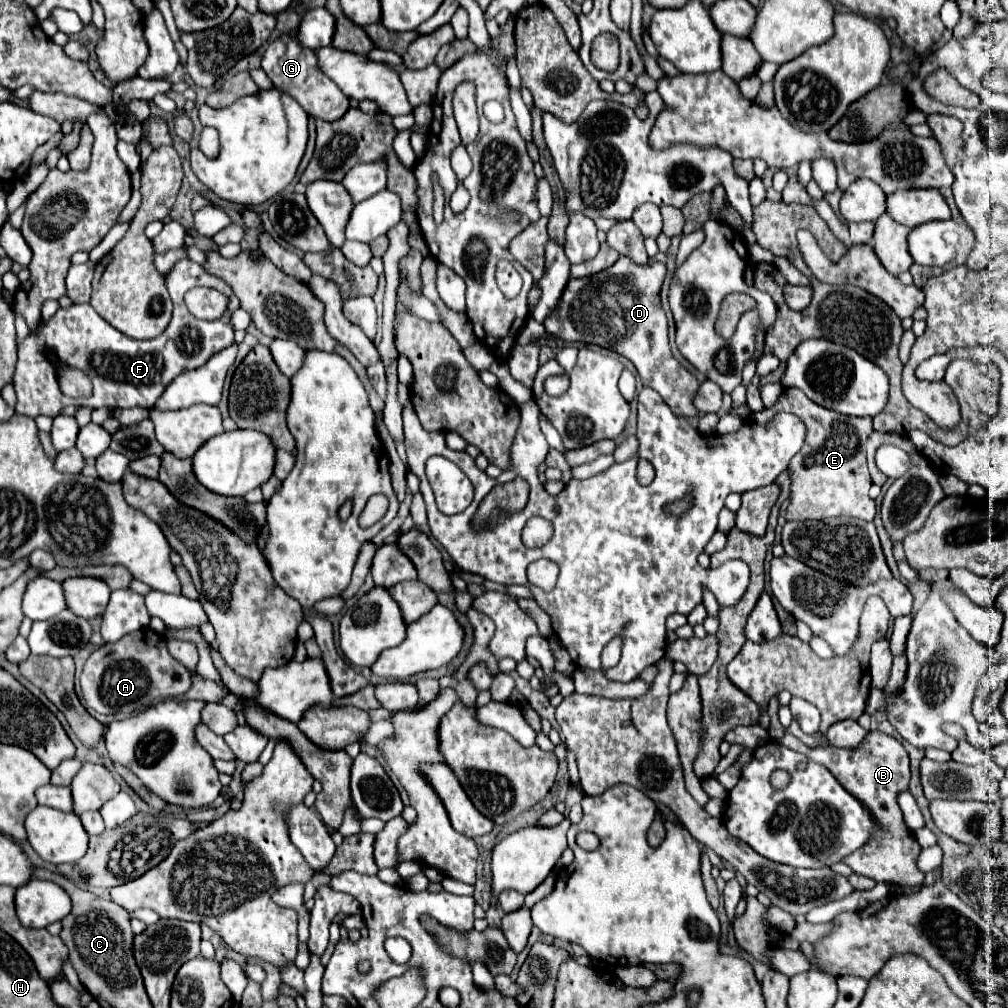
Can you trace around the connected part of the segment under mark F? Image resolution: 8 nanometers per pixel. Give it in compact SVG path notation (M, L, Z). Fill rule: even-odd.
M189 258L179 260L171 272L165 274L165 286L169 290L169 296L173 300L173 318L167 326L167 330L153 338L153 340L131 340L119 330L115 330L111 324L107 324L89 304L79 304L71 308L59 308L57 314L49 320L43 320L37 330L31 330L29 336L19 344L19 362L15 370L13 386L17 390L17 404L15 412L25 416L51 416L55 418L67 404L81 404L89 408L153 408L157 398L163 394L167 384L179 376L185 370L193 370L203 366L213 354L233 344L233 328L231 328L231 312L239 308L239 300L235 298L231 286L227 282L213 278L207 274L199 264L195 264ZM195 286L215 288L229 296L229 308L221 320L207 322L195 318L185 302L183 294ZM71 346L79 346L85 350L85 366L87 374L91 374L95 390L91 398L73 400L61 394L55 368L47 360L47 350L53 350L57 358L65 364L71 364Z

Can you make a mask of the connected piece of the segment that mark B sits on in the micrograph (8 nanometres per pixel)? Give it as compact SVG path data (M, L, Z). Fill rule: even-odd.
M871 730L863 738L863 742L855 748L833 748L833 746L809 748L801 740L785 732L785 736L775 742L805 754L809 760L827 766L827 770L837 778L837 782L843 788L847 788L847 792L851 792L855 798L859 798L859 802L863 802L867 810L871 810L871 818L875 818L875 826L877 826L875 834L869 838L865 846L851 852L843 860L855 874L863 874L877 882L893 882L899 886L923 884L925 874L917 870L919 844L915 842L913 834L907 830L901 808L897 804L899 792L909 788L909 756L895 738Z

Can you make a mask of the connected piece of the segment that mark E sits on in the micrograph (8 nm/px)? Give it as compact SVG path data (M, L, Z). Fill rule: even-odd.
M787 388L773 408L755 412L753 422L769 422L777 412L791 412L805 422L805 444L791 460L791 504L787 520L823 520L831 516L853 516L873 520L875 502L869 498L871 478L867 470L865 446L873 432L871 418L851 418L811 402L801 390Z

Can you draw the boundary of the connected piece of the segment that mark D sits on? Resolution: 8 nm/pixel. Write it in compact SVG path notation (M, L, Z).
M621 256L613 266L599 274L571 278L557 310L545 320L545 334L565 342L597 344L625 356L635 364L641 382L657 390L675 416L693 418L699 414L693 406L699 380L685 366L681 366L669 350L667 316L665 312L661 314L659 298L663 278L665 264L649 260L647 266L639 266L627 256Z

